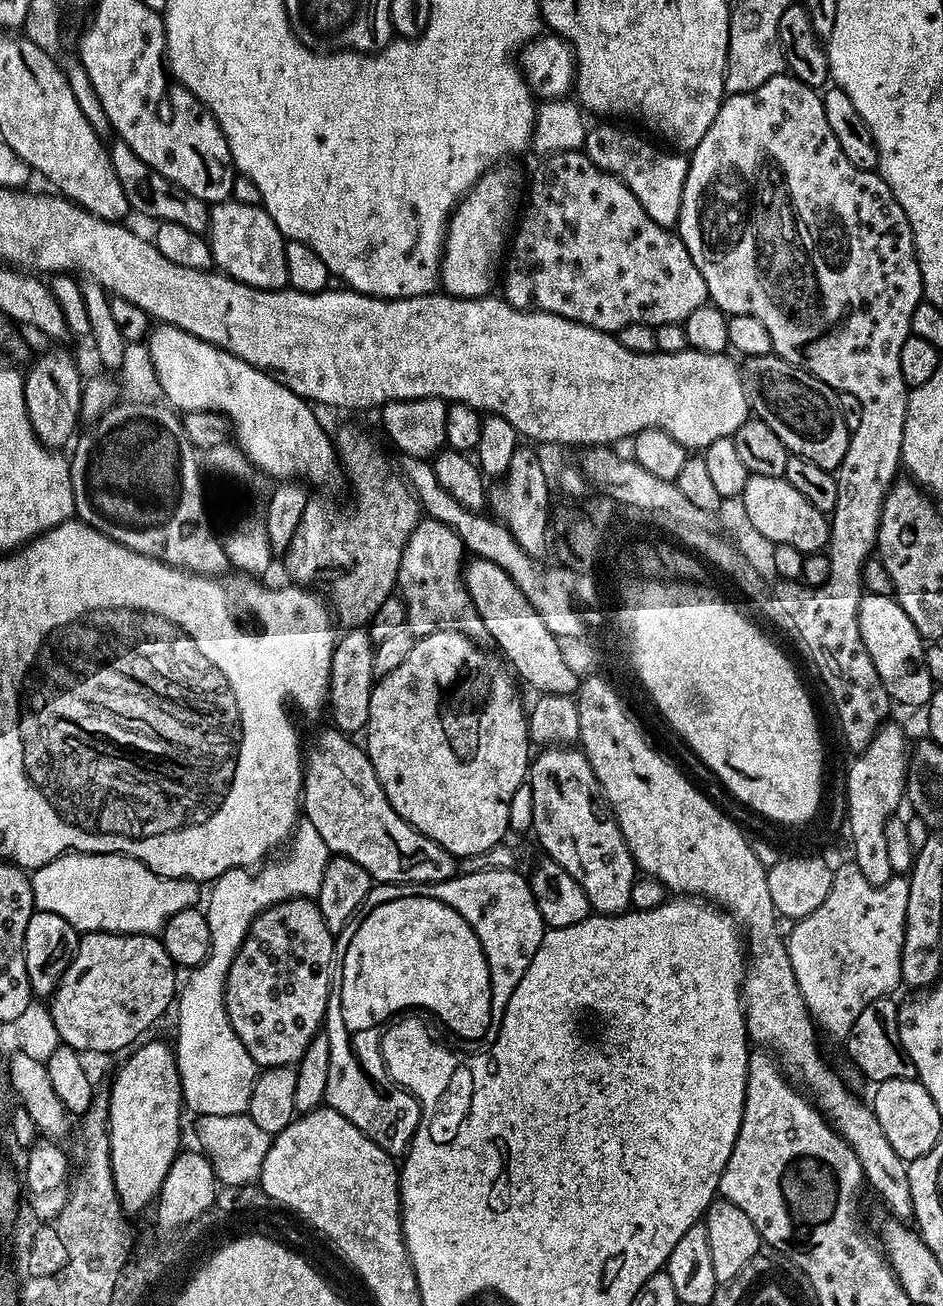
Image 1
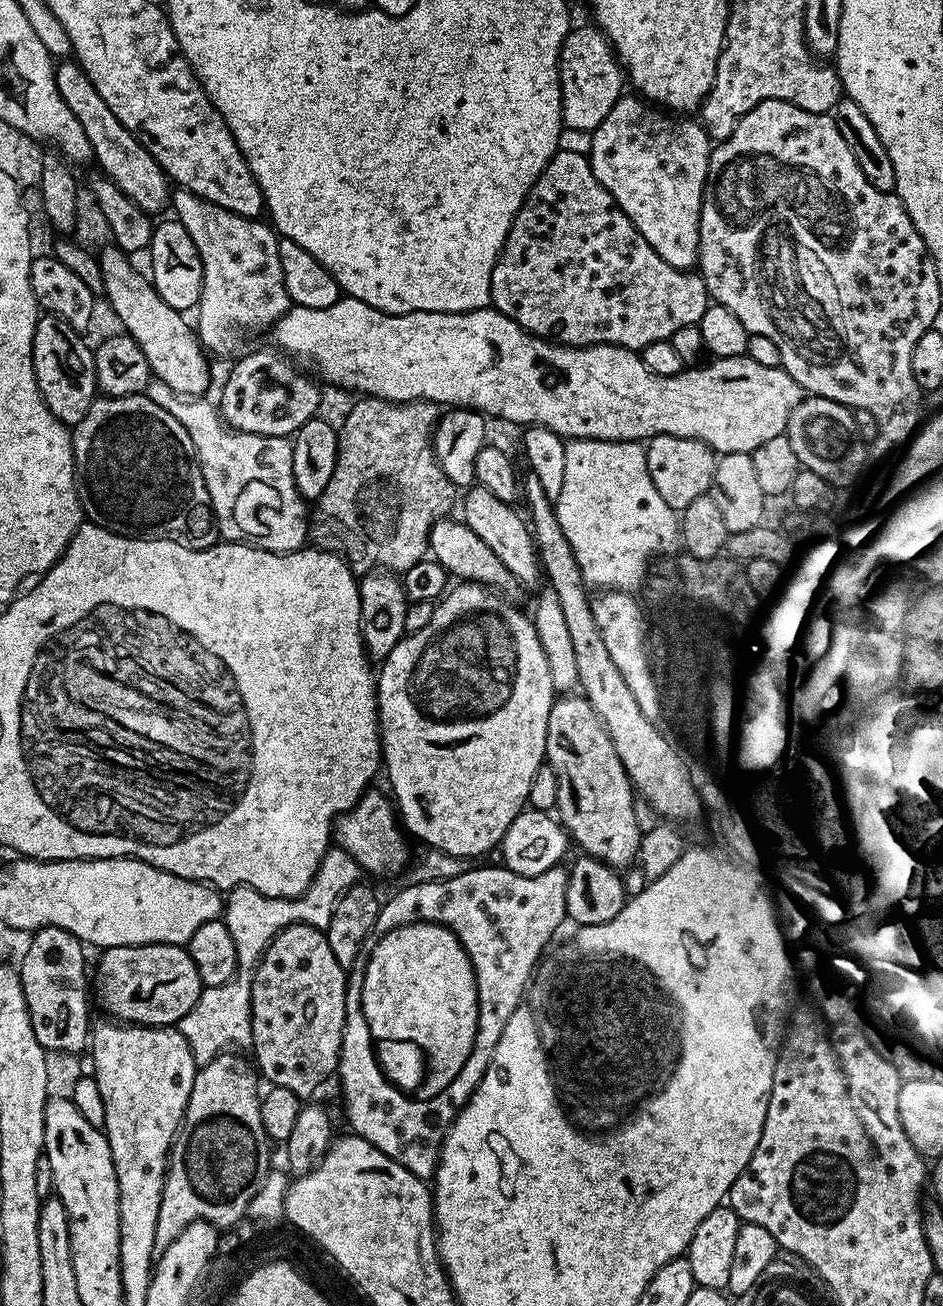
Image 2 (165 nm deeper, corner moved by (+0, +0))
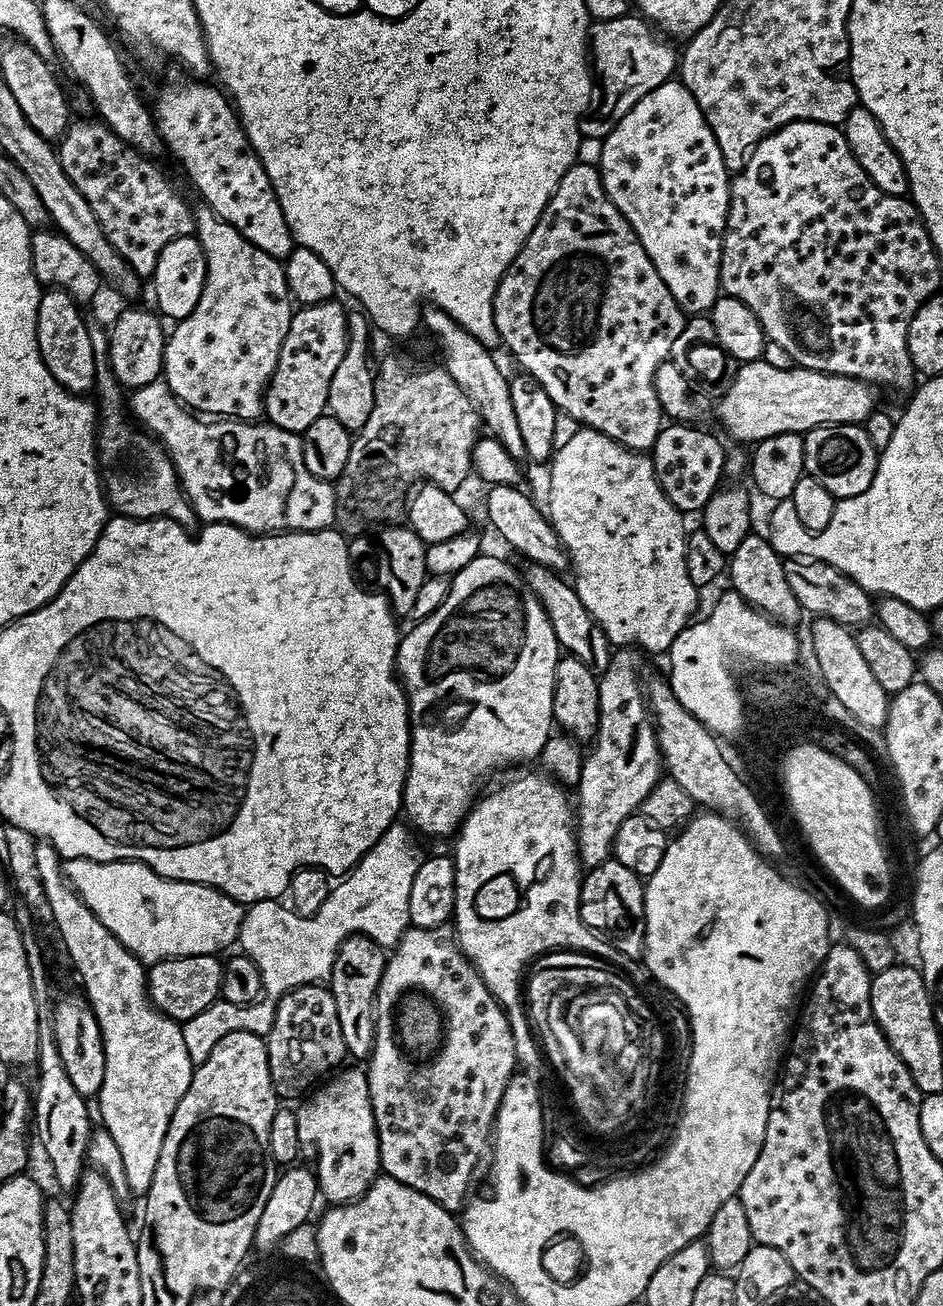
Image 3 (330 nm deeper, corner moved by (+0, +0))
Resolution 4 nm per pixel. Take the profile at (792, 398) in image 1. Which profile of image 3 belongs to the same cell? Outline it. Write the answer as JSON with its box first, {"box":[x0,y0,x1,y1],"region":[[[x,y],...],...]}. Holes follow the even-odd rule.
{"box":[803,424,878,500],"region":[[[823,424],[803,433],[803,438],[805,473],[818,478],[818,482],[822,482],[832,496],[845,500],[854,494],[862,494],[862,490],[870,486],[876,473],[878,450],[874,442],[870,442],[863,426]]]}

